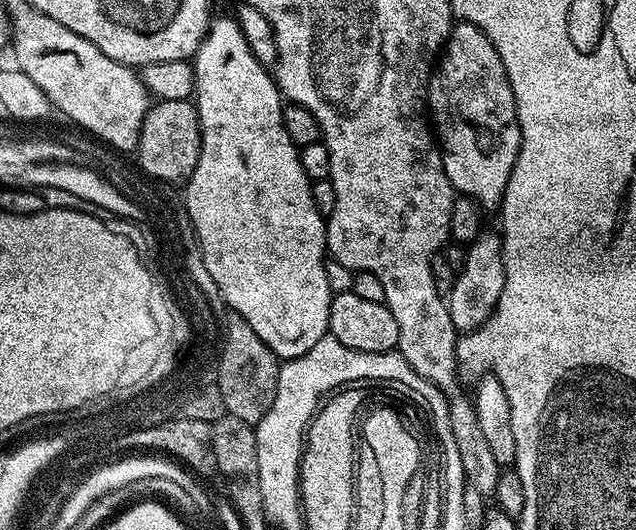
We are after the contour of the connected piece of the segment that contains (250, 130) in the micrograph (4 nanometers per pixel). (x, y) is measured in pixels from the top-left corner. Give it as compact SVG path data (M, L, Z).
M217 16L212 19L209 31L205 34L205 39L201 41L201 46L192 59L192 64L197 85L195 105L201 121L201 151L199 152L199 160L195 164L195 172L184 183L183 197L185 209L193 222L196 241L201 247L203 264L206 265L207 272L211 274L215 284L218 285L223 300L230 309L239 312L241 319L251 326L252 331L263 340L264 344L267 344L271 352L277 354L281 360L298 358L311 352L311 348L315 348L315 344L319 344L319 340L329 334L329 313L334 293L327 284L327 272L325 271L327 261L326 219L315 208L313 187L309 177L303 172L299 148L293 143L285 127L283 95L277 89L274 75L263 64L259 64L259 60L255 60L255 52L251 52L251 48L247 46L247 36L243 36L236 17L220 18Z

